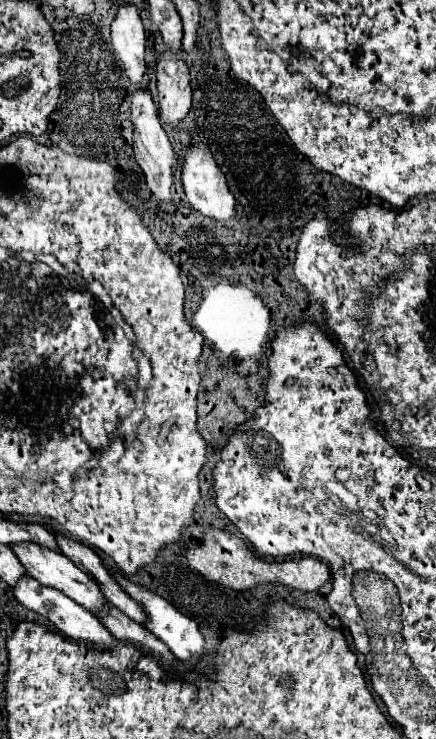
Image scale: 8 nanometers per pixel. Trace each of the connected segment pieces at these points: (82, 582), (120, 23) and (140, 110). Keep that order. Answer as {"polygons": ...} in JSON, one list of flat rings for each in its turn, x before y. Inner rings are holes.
{"polygons":[[[30,542,14,544,12,550,14,550,14,554,20,558,20,562,26,566,26,570,30,572,30,576,32,576,34,580,38,580,38,582,44,584,44,586,62,590,62,594,66,594,68,598,72,598,74,602,78,602,80,606,84,606,86,610,90,610,90,612,96,614,96,616,102,616,102,614,104,614,108,600,102,596,100,586,98,586,94,580,90,580,90,576,86,576,70,558,66,558,64,554,58,554,58,552,54,552,54,550,42,548,42,546,38,546,38,544,30,544]],[[122,4,116,20,112,22,112,46,116,60,122,64,132,84,140,84,146,72,144,64,144,26,132,4]],[[136,90,132,96,132,106,130,106,130,118,134,124,134,158,138,166,142,168,146,176,146,184,150,192,160,200,160,202,172,202,172,190,174,190,174,164,176,164,176,152,158,120,156,106,152,102,152,96,146,90]]]}

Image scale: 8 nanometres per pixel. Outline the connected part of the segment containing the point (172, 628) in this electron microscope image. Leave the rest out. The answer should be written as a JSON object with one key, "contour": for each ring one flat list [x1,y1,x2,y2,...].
{"contour":[[112,572,112,574,114,574,114,578,118,580,118,584,124,586,124,590,126,590,136,602,140,602,140,604,146,608,146,614,148,614,148,618,150,618,146,626,150,628,152,634,156,634,156,636,170,648,170,652,172,652,180,662,186,662,188,658,194,658,194,656,202,656,202,654,204,654,204,636,202,636,202,632,200,632,200,628,198,628,198,624,196,624,194,620,190,620,190,618,186,618,184,614,180,614,170,602,166,602,164,598,156,596,154,592,150,592,150,590,138,586,138,584,132,584,130,580,126,580,124,576,120,576,120,574,116,574,116,572]]}

